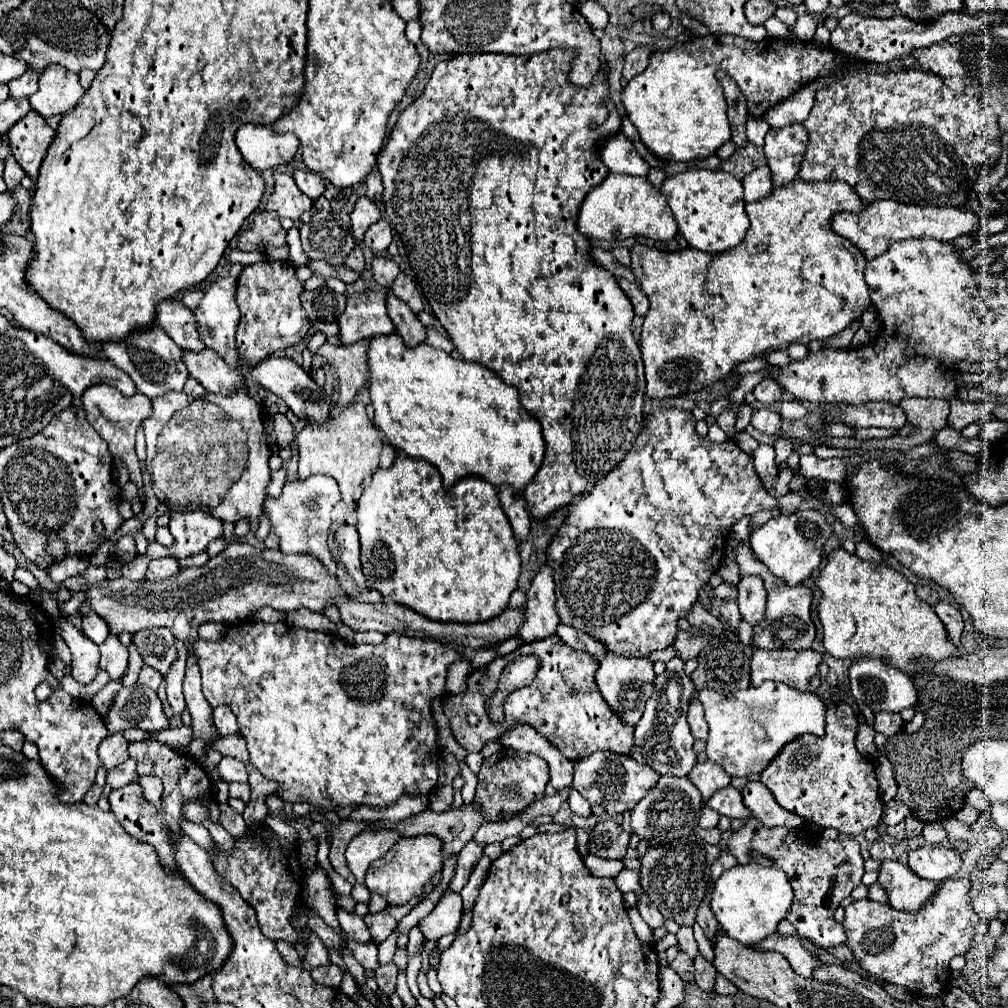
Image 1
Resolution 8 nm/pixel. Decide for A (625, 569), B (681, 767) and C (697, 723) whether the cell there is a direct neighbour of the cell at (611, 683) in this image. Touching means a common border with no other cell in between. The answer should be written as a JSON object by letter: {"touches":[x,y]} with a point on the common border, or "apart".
{"A":{"touches":[625,656]},"B":{"touches":[647,700]},"C":"apart"}

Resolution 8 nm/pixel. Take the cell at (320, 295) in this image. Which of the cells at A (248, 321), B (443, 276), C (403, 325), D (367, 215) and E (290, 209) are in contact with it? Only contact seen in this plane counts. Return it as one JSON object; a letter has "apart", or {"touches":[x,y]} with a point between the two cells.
{"A":{"touches":[303,306]},"B":"apart","C":"apart","D":"apart","E":"apart"}

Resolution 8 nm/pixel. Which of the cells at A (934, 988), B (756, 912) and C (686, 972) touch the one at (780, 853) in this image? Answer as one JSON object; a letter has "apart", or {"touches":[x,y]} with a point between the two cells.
{"A":{"touches":[845,933]},"B":{"touches":[784,874]},"C":"apart"}

